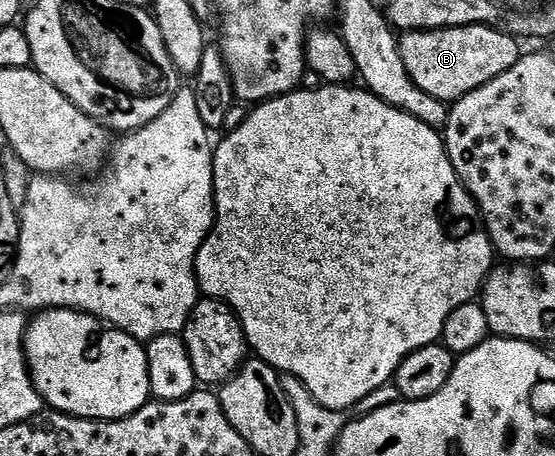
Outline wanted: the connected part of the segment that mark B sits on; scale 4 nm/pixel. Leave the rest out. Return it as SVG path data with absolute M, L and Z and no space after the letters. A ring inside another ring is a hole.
M457 26L447 30L412 30L401 35L398 51L408 76L428 96L453 104L466 94L508 72L520 57L519 39L493 26Z

